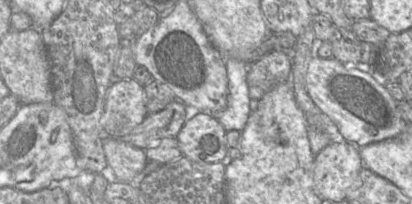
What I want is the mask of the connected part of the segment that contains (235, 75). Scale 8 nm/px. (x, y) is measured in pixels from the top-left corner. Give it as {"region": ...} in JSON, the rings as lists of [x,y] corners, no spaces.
{"region":[[[226,58],[228,76],[228,101],[225,110],[217,112],[215,118],[226,131],[242,132],[253,111],[253,102],[249,96],[246,82],[249,64],[233,58]]]}

